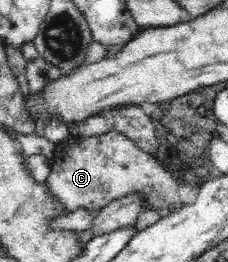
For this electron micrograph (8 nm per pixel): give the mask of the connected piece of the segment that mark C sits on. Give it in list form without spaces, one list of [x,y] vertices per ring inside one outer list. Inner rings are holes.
[[[114,128],[106,134],[72,138],[67,143],[58,144],[53,150],[45,185],[70,213],[78,209],[99,211],[110,202],[132,193],[146,199],[146,210],[167,214],[184,206],[178,193],[178,181],[170,170],[166,170],[153,154],[143,151]]]

